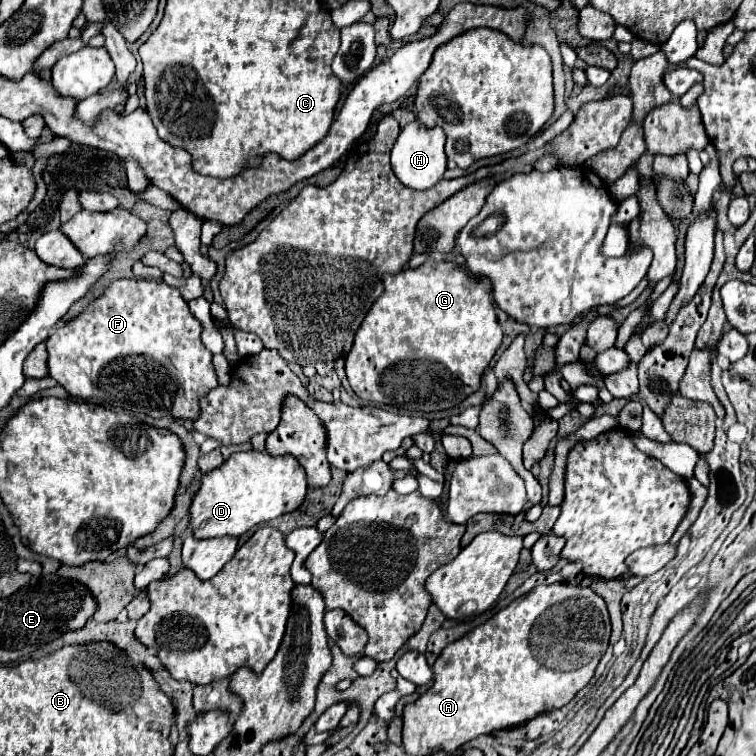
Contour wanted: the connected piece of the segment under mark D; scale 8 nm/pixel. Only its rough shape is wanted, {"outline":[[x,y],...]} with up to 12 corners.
{"outline":[[235,452],[203,476],[197,538],[235,536],[297,510],[295,456]]}

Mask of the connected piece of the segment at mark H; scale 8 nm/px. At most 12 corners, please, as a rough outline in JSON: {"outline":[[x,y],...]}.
{"outline":[[407,124],[391,150],[397,180],[429,190],[447,168],[445,132]]}

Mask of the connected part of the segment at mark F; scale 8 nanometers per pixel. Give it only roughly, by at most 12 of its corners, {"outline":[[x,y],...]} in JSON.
{"outline":[[115,280],[47,338],[49,376],[195,420],[217,388],[177,288]]}

